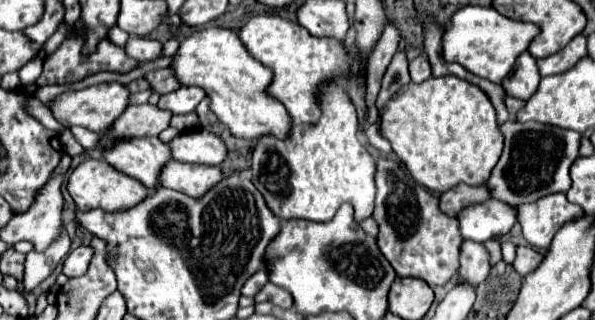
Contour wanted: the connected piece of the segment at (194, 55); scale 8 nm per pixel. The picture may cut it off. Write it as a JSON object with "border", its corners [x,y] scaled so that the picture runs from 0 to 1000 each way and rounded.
{"border":[[[346,84],[339,97],[323,103],[303,147],[296,153],[286,216],[303,266],[329,266],[339,272],[353,309],[353,347],[376,384],[397,428],[407,434],[434,434],[444,416],[457,416],[464,428],[481,428],[491,372],[477,353],[471,316],[457,316],[457,303],[444,303],[444,278],[450,253],[457,253],[457,228],[444,216],[434,191],[417,178],[410,141],[393,97],[373,84]]]}

